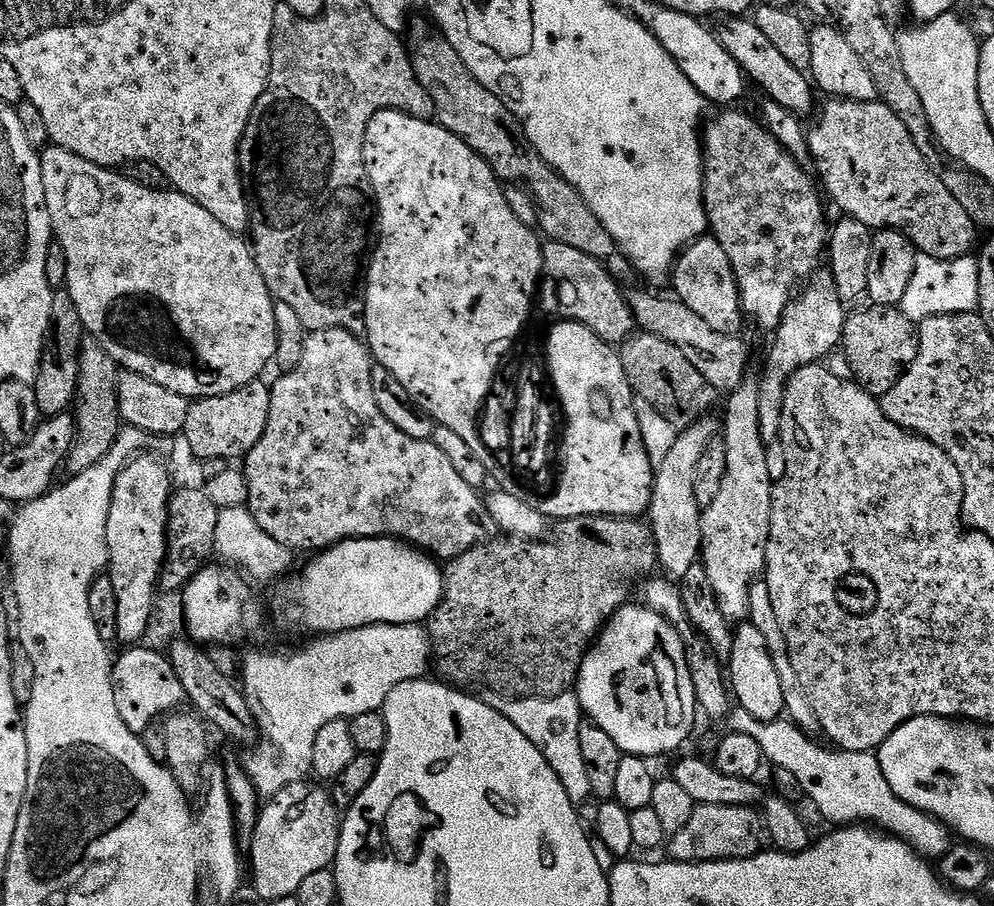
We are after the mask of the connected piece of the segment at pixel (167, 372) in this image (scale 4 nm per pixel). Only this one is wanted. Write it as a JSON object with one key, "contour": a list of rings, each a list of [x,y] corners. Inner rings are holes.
{"contour":[[[48,146],[48,147],[45,147],[45,148],[44,148],[44,149],[43,149],[43,151],[41,151],[41,152],[40,152],[40,165],[41,165],[41,166],[42,166],[42,186],[43,186],[43,187],[44,187],[44,197],[45,197],[45,198],[46,198],[46,210],[47,210],[47,211],[48,211],[48,213],[49,213],[49,214],[50,214],[50,222],[51,222],[51,223],[52,223],[52,235],[53,235],[53,237],[54,237],[54,240],[55,240],[55,243],[58,243],[58,244],[60,244],[60,245],[61,245],[61,246],[62,246],[62,250],[63,250],[63,251],[64,251],[64,253],[65,253],[65,254],[66,254],[66,262],[67,262],[67,263],[68,263],[68,278],[67,278],[67,281],[66,281],[66,290],[67,290],[67,292],[68,292],[68,293],[69,293],[69,294],[70,294],[70,298],[74,298],[74,306],[78,306],[78,318],[82,318],[82,322],[83,322],[83,323],[84,323],[84,331],[85,331],[85,333],[87,333],[87,335],[90,335],[90,336],[93,336],[93,337],[94,337],[94,338],[98,338],[98,342],[99,342],[99,343],[100,343],[100,345],[101,345],[101,346],[102,346],[102,350],[106,350],[106,354],[110,354],[110,358],[114,358],[114,362],[115,362],[115,363],[116,363],[116,364],[117,364],[117,366],[119,366],[119,367],[120,367],[120,368],[121,368],[121,369],[124,369],[124,370],[127,370],[127,371],[130,371],[130,372],[136,372],[136,373],[137,373],[137,374],[139,374],[139,376],[141,376],[141,377],[142,377],[142,378],[150,378],[150,382],[158,382],[158,386],[166,386],[166,390],[174,390],[174,394],[182,394],[182,395],[183,395],[183,396],[187,396],[187,397],[188,397],[188,399],[189,399],[189,401],[193,401],[193,400],[201,400],[201,399],[202,399],[202,398],[203,398],[203,397],[204,397],[204,396],[205,396],[205,397],[206,397],[206,398],[214,398],[214,397],[215,397],[215,396],[221,396],[221,395],[222,395],[222,394],[230,394],[230,393],[231,393],[231,392],[233,392],[233,391],[234,391],[234,390],[238,390],[238,389],[239,389],[239,388],[244,388],[244,387],[246,387],[246,385],[248,385],[248,384],[249,384],[249,383],[250,383],[250,382],[254,382],[254,381],[255,381],[255,380],[258,380],[258,379],[261,379],[261,377],[263,377],[263,376],[264,376],[264,375],[265,375],[265,374],[264,374],[264,373],[263,373],[263,372],[264,372],[264,371],[266,371],[266,370],[267,370],[267,368],[268,368],[268,363],[270,363],[270,364],[272,364],[272,363],[273,363],[273,361],[275,361],[275,359],[276,359],[276,324],[275,324],[275,306],[276,306],[276,303],[277,303],[277,301],[275,301],[275,300],[273,300],[273,299],[272,299],[272,295],[271,295],[271,294],[270,294],[270,290],[269,290],[269,289],[268,289],[268,287],[267,287],[267,286],[266,286],[266,278],[262,278],[262,270],[258,270],[258,266],[257,266],[257,265],[256,265],[256,257],[255,257],[255,256],[253,256],[253,254],[252,254],[252,250],[251,250],[251,247],[250,247],[250,244],[249,244],[249,241],[248,241],[248,240],[247,240],[247,239],[245,239],[245,237],[244,237],[244,236],[243,236],[243,235],[240,235],[240,234],[237,234],[237,233],[234,233],[234,232],[231,232],[231,231],[230,231],[230,230],[226,230],[226,226],[222,226],[222,222],[218,222],[218,218],[214,218],[214,214],[210,214],[210,210],[206,210],[206,209],[205,209],[205,208],[203,208],[203,207],[202,207],[202,206],[198,206],[198,202],[197,202],[197,201],[196,201],[196,200],[192,200],[192,199],[190,199],[190,197],[188,197],[188,196],[183,196],[183,195],[182,195],[182,194],[181,194],[181,193],[180,193],[180,192],[178,192],[178,191],[175,191],[175,190],[161,190],[161,189],[158,189],[158,188],[147,188],[147,187],[146,187],[146,186],[142,186],[142,185],[141,185],[141,184],[139,184],[139,183],[138,183],[138,182],[134,182],[134,181],[133,181],[133,180],[131,180],[131,178],[129,178],[129,176],[127,176],[127,175],[126,175],[126,174],[121,174],[121,173],[120,173],[120,176],[119,176],[119,174],[118,174],[118,173],[119,173],[119,171],[116,171],[116,170],[113,170],[113,169],[111,169],[111,168],[103,168],[103,167],[102,167],[102,166],[98,166],[98,165],[97,165],[97,164],[95,164],[95,163],[94,163],[94,162],[86,162],[86,158],[82,158],[82,157],[81,157],[81,156],[79,156],[79,155],[78,155],[78,154],[74,154],[74,153],[73,153],[73,152],[71,152],[71,151],[70,151],[70,150],[66,150],[66,149],[65,149],[65,148],[57,148],[57,147],[55,147],[55,146]]]}

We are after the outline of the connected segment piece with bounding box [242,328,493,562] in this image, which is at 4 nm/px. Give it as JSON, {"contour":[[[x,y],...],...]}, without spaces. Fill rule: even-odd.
{"contour":[[[327,328],[305,335],[301,361],[292,369],[280,374],[276,381],[271,381],[270,414],[266,418],[266,428],[262,438],[258,438],[258,442],[242,460],[242,471],[248,487],[246,505],[248,513],[252,515],[254,522],[258,522],[258,526],[262,526],[266,535],[274,538],[274,542],[278,542],[288,550],[291,548],[323,550],[339,540],[354,540],[362,536],[386,536],[393,540],[403,540],[405,544],[431,554],[437,561],[455,560],[469,548],[489,539],[488,528],[491,529],[493,523],[487,503],[477,489],[462,482],[458,470],[454,470],[454,465],[446,458],[446,454],[442,454],[442,450],[438,450],[438,446],[432,443],[431,439],[416,440],[414,437],[408,437],[382,414],[374,400],[374,389],[371,386],[373,365],[374,360],[367,343],[357,333],[350,332],[346,328]]]}

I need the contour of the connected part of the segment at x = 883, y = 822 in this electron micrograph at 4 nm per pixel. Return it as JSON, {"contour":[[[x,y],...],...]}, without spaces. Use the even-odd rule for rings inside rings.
{"contour":[[[739,706],[729,711],[726,724],[729,724],[727,727],[731,731],[754,738],[754,742],[758,742],[765,757],[771,763],[773,760],[776,768],[794,774],[794,778],[798,778],[800,783],[801,793],[812,799],[821,818],[829,820],[832,826],[875,826],[879,831],[908,844],[925,858],[939,858],[948,852],[949,829],[935,816],[902,802],[902,798],[890,788],[890,782],[886,782],[880,757],[875,751],[846,752],[833,750],[831,747],[822,748],[812,741],[815,739],[809,733],[801,730],[791,720],[759,720]]]}

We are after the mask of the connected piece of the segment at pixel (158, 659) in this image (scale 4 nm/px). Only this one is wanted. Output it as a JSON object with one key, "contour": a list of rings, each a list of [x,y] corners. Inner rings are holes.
{"contour":[[[132,646],[124,650],[117,660],[115,657],[110,668],[110,699],[125,726],[137,734],[157,718],[175,713],[172,711],[186,700],[182,682],[178,674],[174,674],[167,655],[163,651],[155,652],[152,648],[140,647],[144,646]]]}

